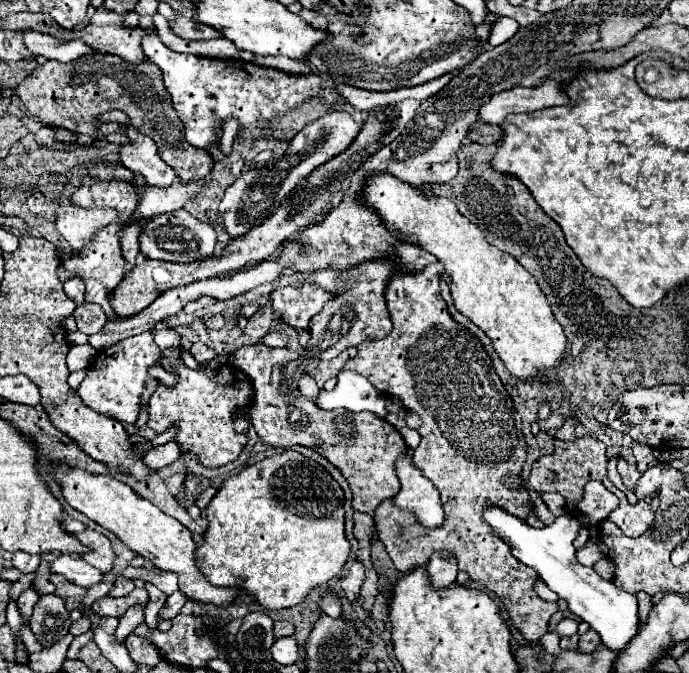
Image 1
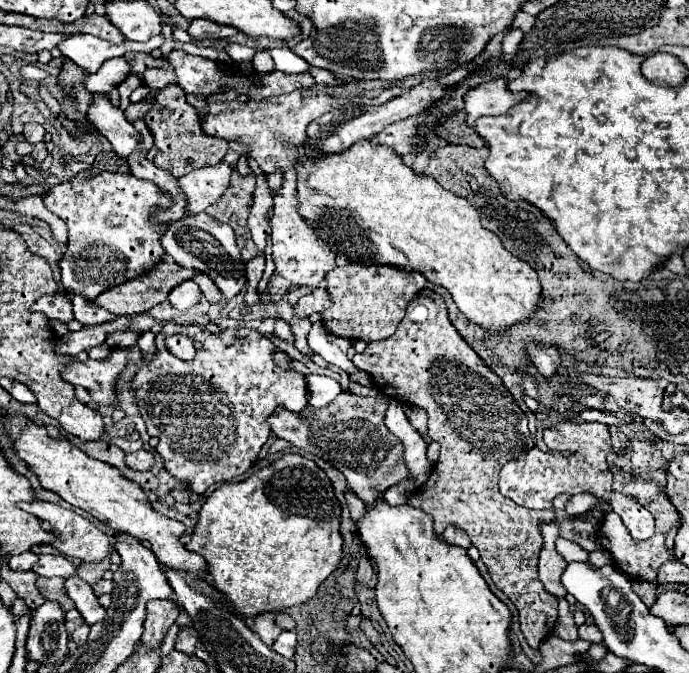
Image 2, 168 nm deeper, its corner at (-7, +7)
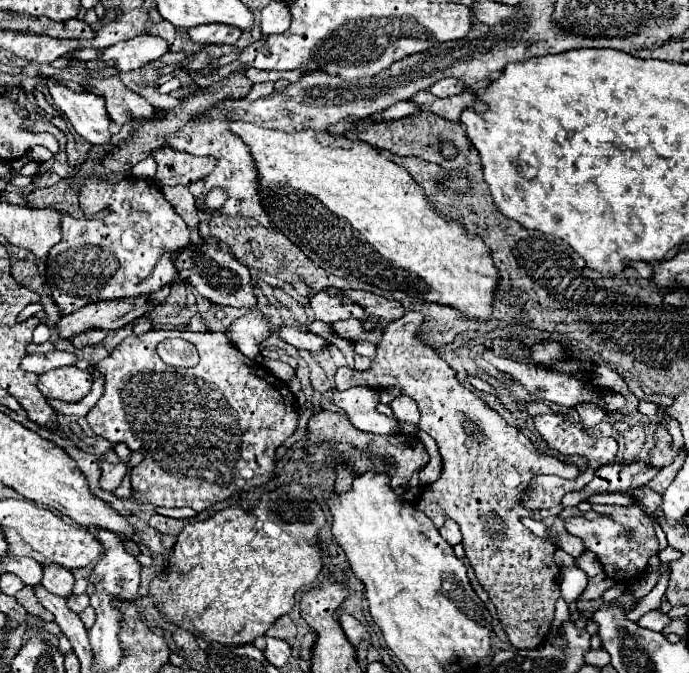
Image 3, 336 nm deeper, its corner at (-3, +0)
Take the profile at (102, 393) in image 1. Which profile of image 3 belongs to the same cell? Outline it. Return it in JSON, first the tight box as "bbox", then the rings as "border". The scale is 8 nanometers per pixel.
{"bbox":[37,366,85,402],"border":[[[77,366],[55,368],[55,370],[39,376],[37,388],[41,390],[41,394],[45,398],[55,398],[55,400],[63,400],[63,402],[79,402],[81,400],[81,374],[85,374],[85,370],[79,370]]]}

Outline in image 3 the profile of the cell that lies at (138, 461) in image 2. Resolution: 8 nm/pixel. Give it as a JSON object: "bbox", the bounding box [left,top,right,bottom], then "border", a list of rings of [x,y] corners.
{"bbox":[99,462,127,492],"border":[[[101,462],[101,480],[99,480],[101,488],[113,492],[121,484],[125,472],[127,472],[127,464],[123,464],[123,462],[119,462],[119,464]]]}

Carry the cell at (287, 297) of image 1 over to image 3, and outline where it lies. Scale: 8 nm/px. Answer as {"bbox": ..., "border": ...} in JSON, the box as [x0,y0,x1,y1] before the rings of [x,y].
{"bbox":[311,292,379,332],"border":[[[319,292],[311,298],[311,310],[315,312],[315,318],[321,322],[329,322],[335,324],[339,320],[349,320],[349,318],[357,318],[363,324],[363,330],[371,332],[379,326],[379,318],[367,314],[359,304],[355,304],[353,300],[349,300],[343,294],[335,294],[335,292]]]}

